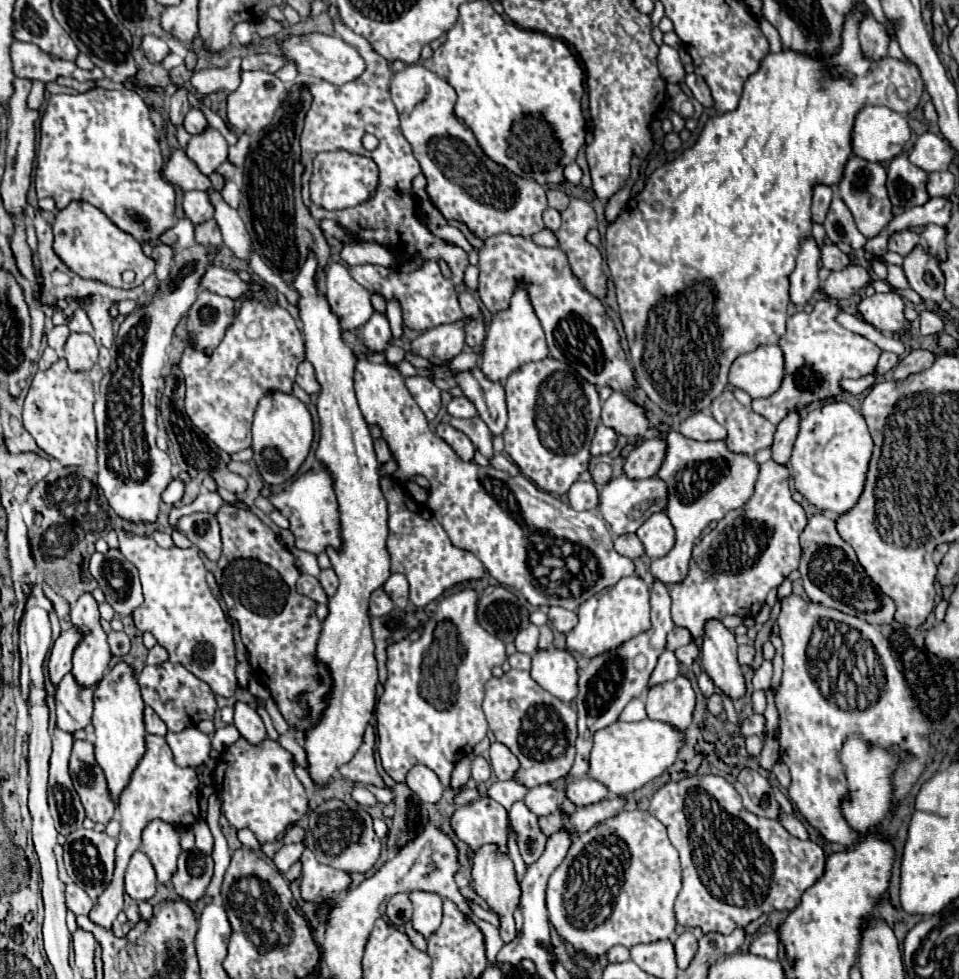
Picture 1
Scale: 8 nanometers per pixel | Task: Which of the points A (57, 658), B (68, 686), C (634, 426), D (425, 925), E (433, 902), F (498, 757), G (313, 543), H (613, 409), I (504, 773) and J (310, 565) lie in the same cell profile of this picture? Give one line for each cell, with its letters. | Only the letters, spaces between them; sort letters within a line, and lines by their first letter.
A
B
C H
D E
F I
G
J

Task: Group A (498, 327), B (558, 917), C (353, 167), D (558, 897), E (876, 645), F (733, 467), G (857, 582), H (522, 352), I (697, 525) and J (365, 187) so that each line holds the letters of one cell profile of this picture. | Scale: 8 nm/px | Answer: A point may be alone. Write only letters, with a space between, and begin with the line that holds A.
A H
B D
C J
E
F I
G

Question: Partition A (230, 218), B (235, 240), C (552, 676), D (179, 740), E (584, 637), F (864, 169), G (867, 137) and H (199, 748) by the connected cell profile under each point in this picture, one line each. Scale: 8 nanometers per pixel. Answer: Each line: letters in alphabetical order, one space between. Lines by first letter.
A B
C
D H
E
F
G

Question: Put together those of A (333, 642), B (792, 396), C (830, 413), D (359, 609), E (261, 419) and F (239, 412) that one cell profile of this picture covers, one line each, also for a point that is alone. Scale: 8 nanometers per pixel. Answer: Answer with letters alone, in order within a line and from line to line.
A D
B
C
E
F

